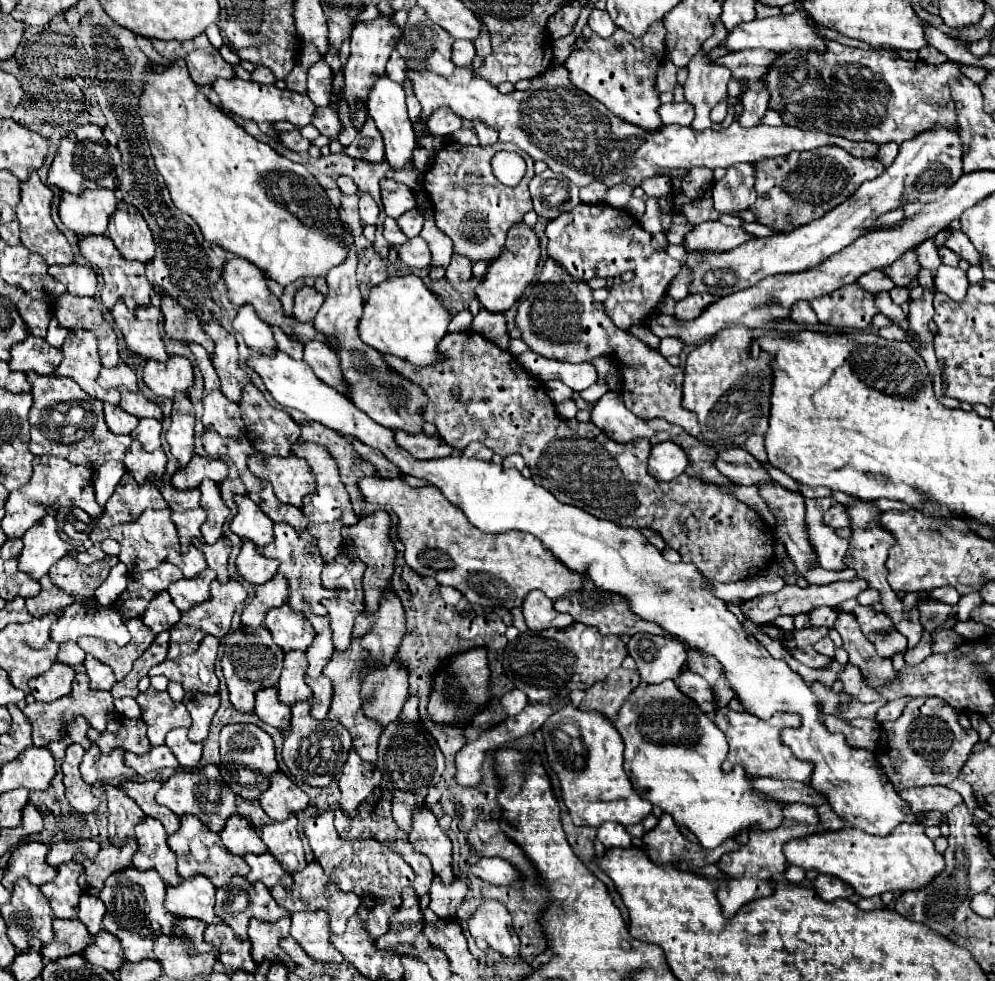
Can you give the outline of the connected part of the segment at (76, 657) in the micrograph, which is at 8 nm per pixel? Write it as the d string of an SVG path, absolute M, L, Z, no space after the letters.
M63 642L63 644L61 644L61 650L59 650L57 660L75 668L77 664L81 664L81 662L85 660L85 652L83 652L83 650L79 650L77 642Z

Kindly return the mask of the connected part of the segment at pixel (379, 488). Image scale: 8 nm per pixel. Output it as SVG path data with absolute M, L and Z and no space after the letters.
M361 478L359 490L363 492L365 500L379 506L391 506L395 514L399 516L399 528L397 536L405 546L405 562L421 576L433 576L441 586L451 586L459 590L471 604L477 606L491 606L491 608L521 608L525 596L531 590L545 592L551 600L565 598L573 592L577 592L583 586L583 574L569 570L543 546L539 538L533 534L523 532L511 532L511 534L483 534L477 530L467 516L459 510L459 506L451 504L435 486L423 486L423 488L411 488L405 480L383 480L383 478Z

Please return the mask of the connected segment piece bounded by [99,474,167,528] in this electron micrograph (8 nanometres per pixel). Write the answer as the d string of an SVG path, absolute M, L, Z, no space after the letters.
M125 474L107 500L105 514L99 518L99 526L111 528L131 522L139 518L139 514L147 508L167 508L167 502L153 482L145 480L143 484L139 484L135 482L135 478L131 478L131 474Z

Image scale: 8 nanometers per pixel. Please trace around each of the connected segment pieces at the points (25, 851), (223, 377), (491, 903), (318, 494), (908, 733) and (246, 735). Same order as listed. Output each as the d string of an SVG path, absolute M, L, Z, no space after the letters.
M27 842L27 844L17 846L5 868L3 886L7 890L13 890L15 880L21 876L27 878L35 886L41 886L43 882L49 882L51 878L55 878L55 868L51 868L45 862L47 850L49 848L41 842Z
M219 320L203 322L203 330L211 336L215 342L215 350L211 354L211 362L217 370L217 376L221 380L221 390L231 398L233 402L239 402L241 398L241 386L249 382L247 372L239 366L239 352L237 352L237 340L233 334L229 334Z
M487 900L477 906L475 914L469 918L469 932L507 958L519 956L521 942L511 928L511 914L499 900Z
M297 440L291 448L291 452L299 458L305 458L307 464L311 466L311 472L315 474L315 492L309 494L309 504L303 506L303 512L309 520L307 524L307 530L317 538L319 542L319 548L321 548L321 556L325 562L329 562L331 558L335 558L339 554L339 546L341 546L341 528L343 526L351 526L357 522L357 514L353 512L353 506L351 506L351 500L349 500L349 494L339 478L339 468L337 468L337 462L331 458L331 454L327 452L325 446L321 444L315 444L315 442L307 442L307 440Z
M913 698L905 706L905 712L885 726L875 754L895 790L903 790L911 786L949 784L977 742L977 732L973 728L961 728L957 712L943 698Z
M227 724L221 730L219 744L221 744L219 770L223 780L231 786L231 790L235 790L237 796L247 800L257 800L259 794L267 790L271 774L279 770L271 736L255 724Z

